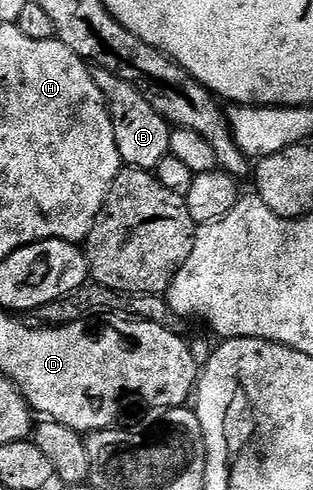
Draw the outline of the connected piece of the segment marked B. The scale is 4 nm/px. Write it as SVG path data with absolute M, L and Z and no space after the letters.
M96 66L92 68L92 77L94 82L98 82L98 90L102 90L104 101L108 104L114 126L114 142L118 146L121 161L129 168L156 169L170 155L172 128L168 121L139 88L118 74Z

